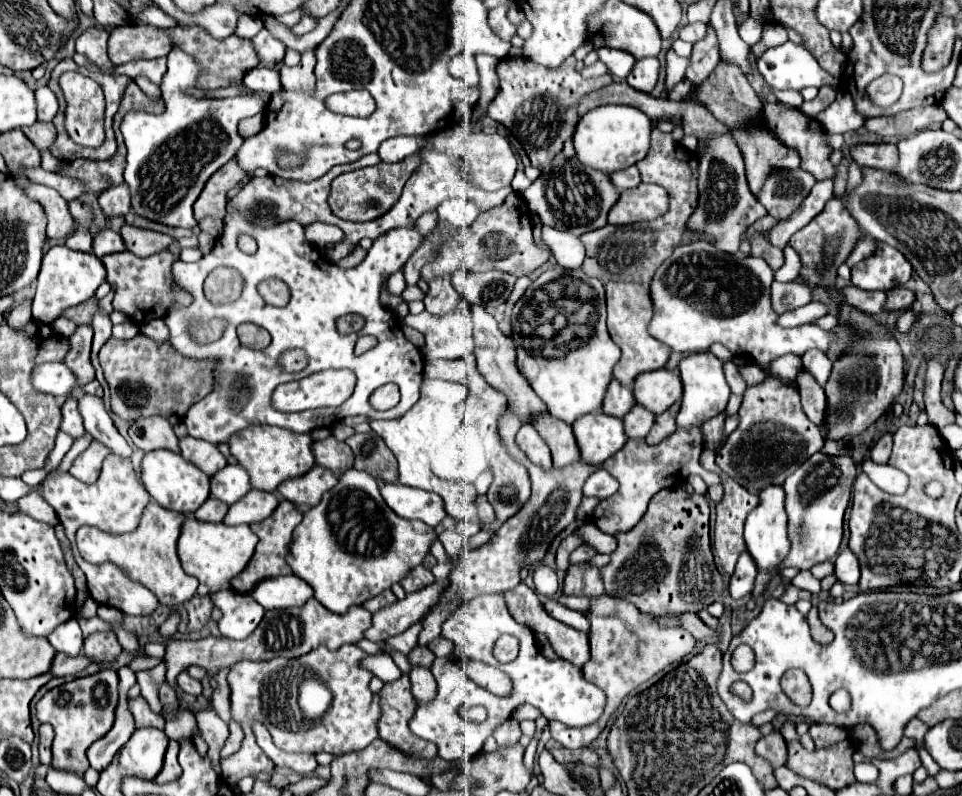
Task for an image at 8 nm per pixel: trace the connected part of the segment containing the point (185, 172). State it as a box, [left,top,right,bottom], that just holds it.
[120,73,270,229]

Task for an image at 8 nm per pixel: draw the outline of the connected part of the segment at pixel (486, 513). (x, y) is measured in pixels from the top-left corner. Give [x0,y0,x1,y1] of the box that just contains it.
[476,497,496,525]

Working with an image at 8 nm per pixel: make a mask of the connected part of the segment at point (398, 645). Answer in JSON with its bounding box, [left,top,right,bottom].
[382,621,422,655]

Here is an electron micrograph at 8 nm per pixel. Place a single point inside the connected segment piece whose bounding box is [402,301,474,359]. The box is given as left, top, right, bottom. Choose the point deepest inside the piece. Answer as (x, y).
(446, 338)

